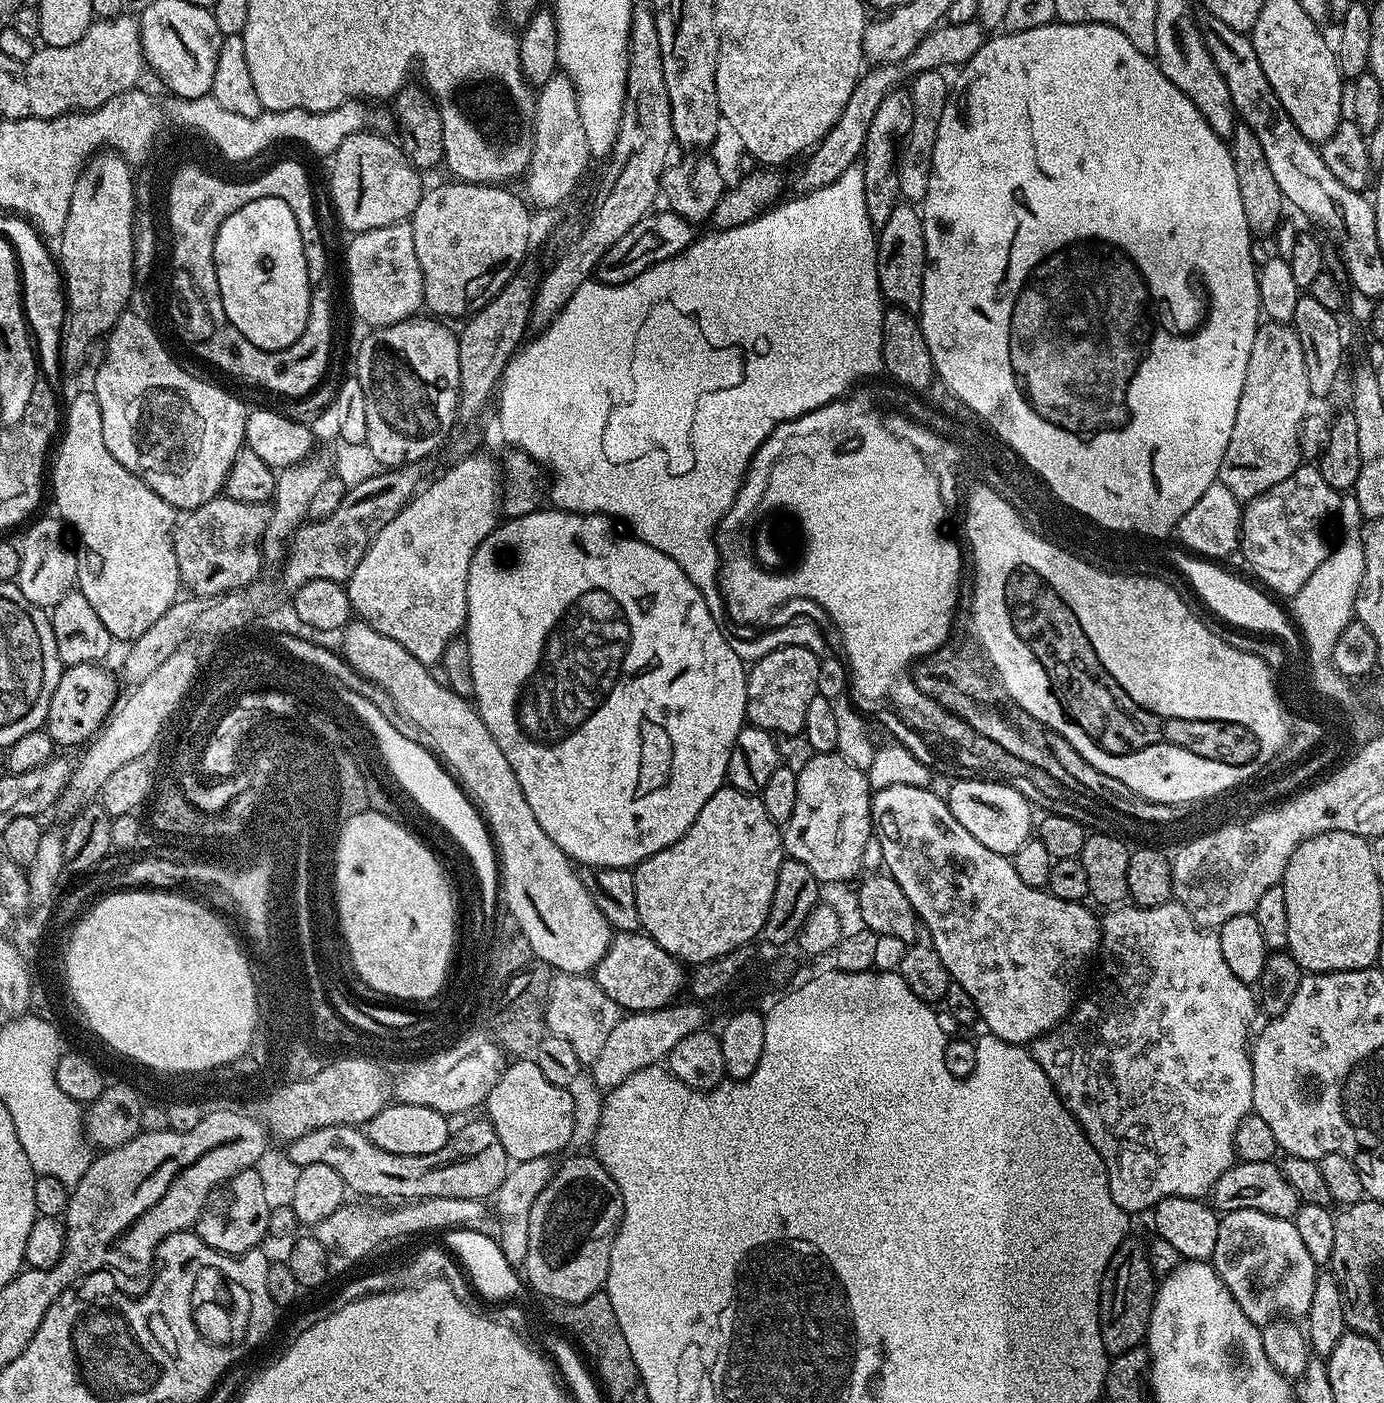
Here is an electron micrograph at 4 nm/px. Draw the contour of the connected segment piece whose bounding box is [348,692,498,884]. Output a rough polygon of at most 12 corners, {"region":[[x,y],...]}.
{"region":[[348,699],[392,771],[459,837],[492,884],[498,853],[476,805],[374,701]]}

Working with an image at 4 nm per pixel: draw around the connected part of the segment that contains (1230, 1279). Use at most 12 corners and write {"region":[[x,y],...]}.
{"region":[[1223,1213],[1210,1263],[1250,1322],[1307,1317],[1292,1220]]}

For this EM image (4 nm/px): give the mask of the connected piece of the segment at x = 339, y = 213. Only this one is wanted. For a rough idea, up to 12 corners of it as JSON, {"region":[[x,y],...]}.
{"region":[[350,134],[330,156],[352,234],[405,223],[421,173],[399,143]]}

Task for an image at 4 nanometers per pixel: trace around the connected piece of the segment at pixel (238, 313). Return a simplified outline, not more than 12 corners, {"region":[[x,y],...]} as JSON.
{"region":[[282,198],[216,235],[219,307],[254,346],[306,330],[313,285]]}

